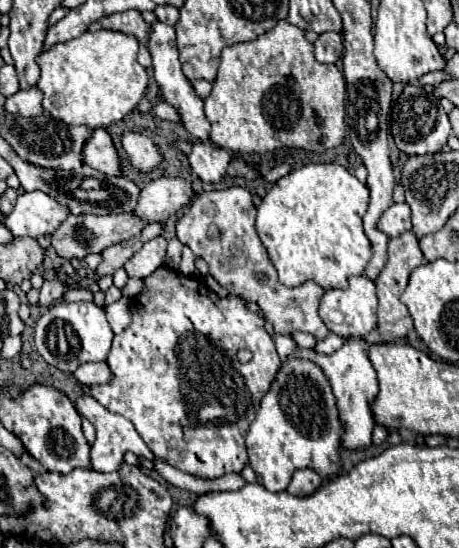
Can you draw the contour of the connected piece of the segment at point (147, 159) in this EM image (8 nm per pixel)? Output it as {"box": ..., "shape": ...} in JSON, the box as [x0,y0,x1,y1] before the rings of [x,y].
{"box":[122,131,164,175],"shape":[[[126,131],[122,135],[122,147],[124,147],[126,155],[128,155],[130,165],[140,175],[150,175],[164,161],[158,145],[150,137],[146,137],[146,135],[138,133],[138,131]]]}

